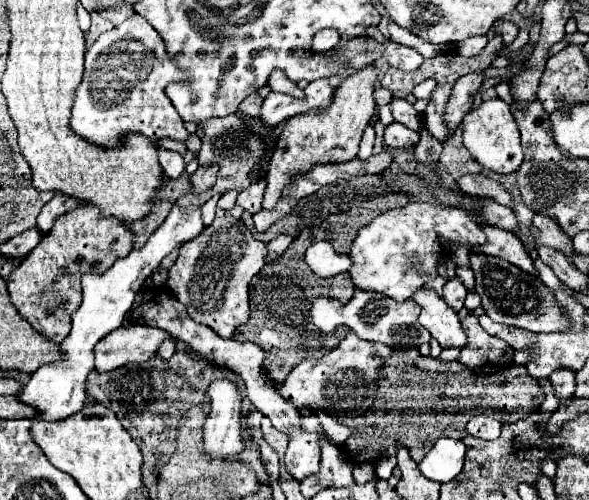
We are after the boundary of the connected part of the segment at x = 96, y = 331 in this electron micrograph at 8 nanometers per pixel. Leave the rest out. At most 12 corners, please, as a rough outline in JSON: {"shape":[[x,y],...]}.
{"shape":[[174,204],[144,248],[104,274],[20,400],[42,420],[80,412],[96,342],[124,326],[144,278],[204,230],[200,206]]}

